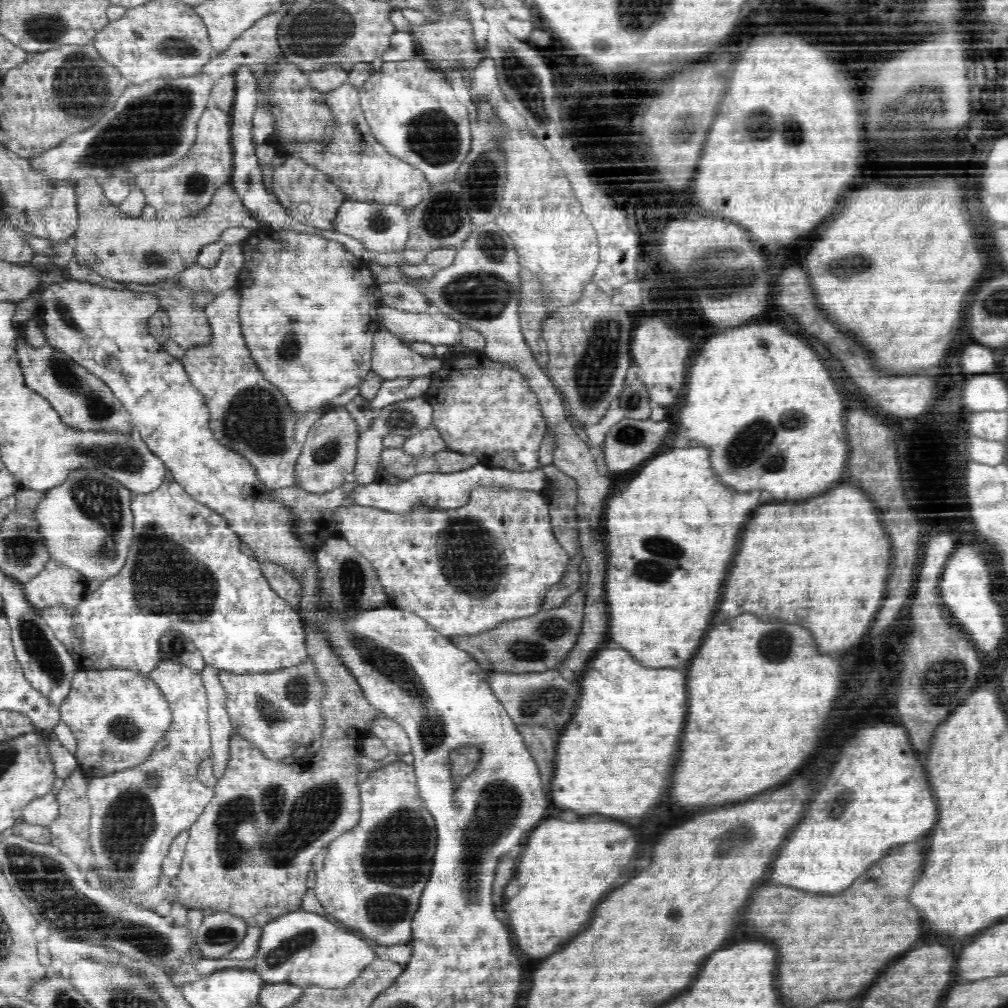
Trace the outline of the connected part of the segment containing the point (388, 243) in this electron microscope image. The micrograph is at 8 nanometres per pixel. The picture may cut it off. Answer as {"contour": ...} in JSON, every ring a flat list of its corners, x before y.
{"contour":[[349,199,340,206,334,223,336,223,336,230,362,239,366,248,374,253,388,251,399,253,409,239,407,212,408,210,400,205]]}

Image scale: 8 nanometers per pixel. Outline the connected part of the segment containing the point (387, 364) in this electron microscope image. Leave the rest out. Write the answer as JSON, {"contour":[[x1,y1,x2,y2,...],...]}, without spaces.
{"contour":[[379,324,372,338,371,370,380,378,432,376,443,366,436,357,425,357,409,349,396,334]]}

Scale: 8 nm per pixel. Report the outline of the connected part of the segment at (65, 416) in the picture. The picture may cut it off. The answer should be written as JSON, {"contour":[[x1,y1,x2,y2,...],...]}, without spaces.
{"contour":[[14,322,13,347,26,385,42,394,60,413,62,421,84,430,116,427,129,431,130,413,108,384,76,362,66,351,59,349,50,339,35,345,26,334,26,326]]}

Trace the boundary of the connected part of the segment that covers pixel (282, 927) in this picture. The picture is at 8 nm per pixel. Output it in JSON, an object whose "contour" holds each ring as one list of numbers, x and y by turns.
{"contour":[[301,908,264,926,264,936,254,961,255,971,268,983,289,983,304,990,346,990,361,977,366,966,378,958,374,944,368,944,359,933]]}

